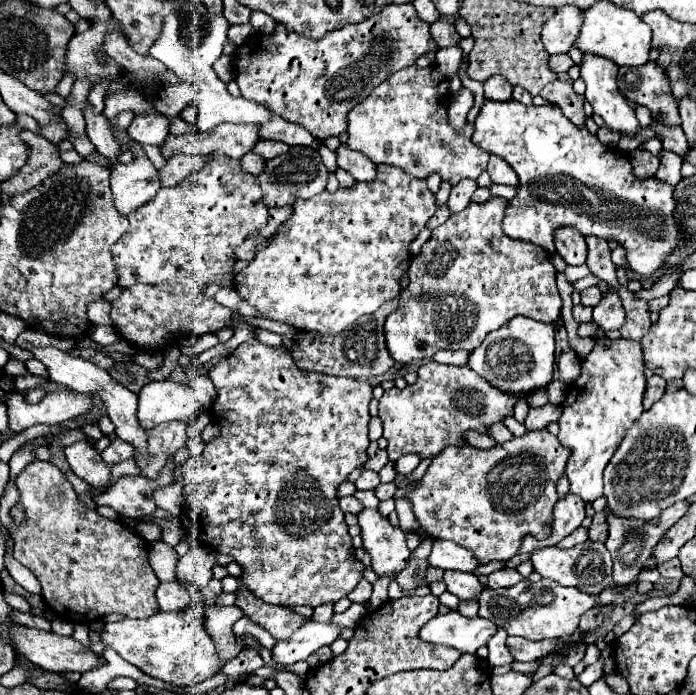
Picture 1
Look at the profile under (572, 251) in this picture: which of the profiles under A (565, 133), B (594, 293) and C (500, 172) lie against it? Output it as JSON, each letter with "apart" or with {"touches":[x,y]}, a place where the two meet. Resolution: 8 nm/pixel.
{"A":{"touches":[563,227]},"B":"apart","C":"apart"}

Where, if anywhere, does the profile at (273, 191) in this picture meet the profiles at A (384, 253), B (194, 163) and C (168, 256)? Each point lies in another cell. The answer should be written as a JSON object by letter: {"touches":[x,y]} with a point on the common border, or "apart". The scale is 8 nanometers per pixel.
{"A":{"touches":[310,198]},"B":"apart","C":{"touches":[262,193]}}

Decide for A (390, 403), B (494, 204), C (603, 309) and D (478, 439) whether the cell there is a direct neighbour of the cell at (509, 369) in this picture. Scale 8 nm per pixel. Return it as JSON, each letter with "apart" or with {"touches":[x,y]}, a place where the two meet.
{"A":{"touches":[491,383]},"B":{"touches":[508,322]},"C":"apart","D":"apart"}

